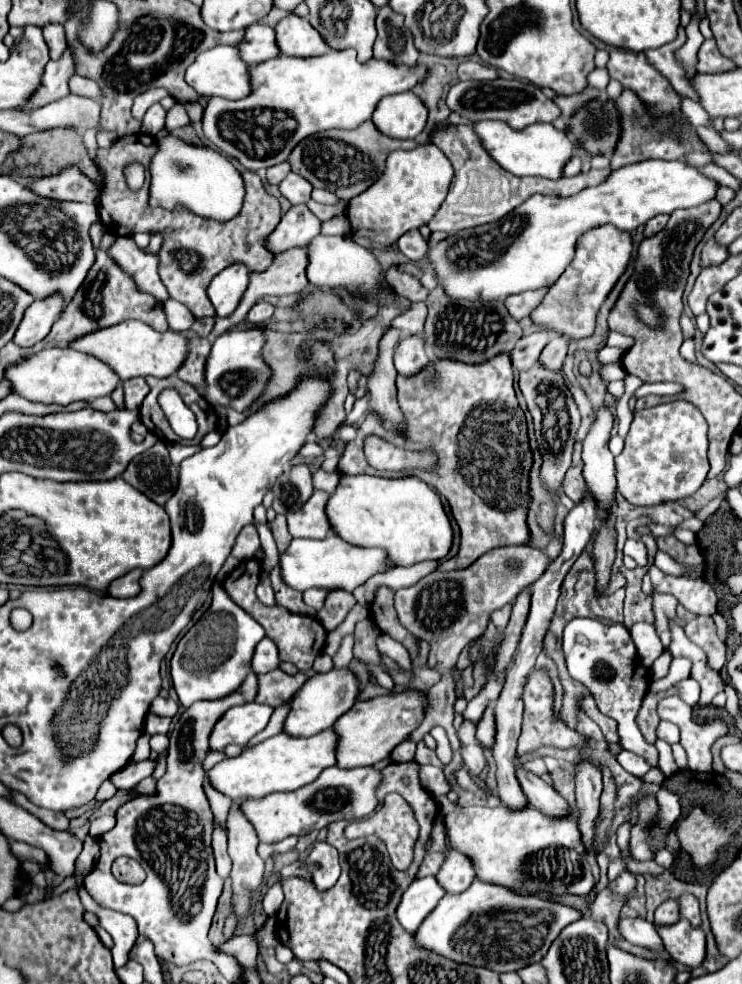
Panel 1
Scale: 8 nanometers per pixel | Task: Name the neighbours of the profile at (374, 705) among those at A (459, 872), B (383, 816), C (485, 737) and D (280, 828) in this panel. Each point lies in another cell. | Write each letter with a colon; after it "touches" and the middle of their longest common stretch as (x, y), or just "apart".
A: apart
B: apart
C: apart
D: touches (352, 768)

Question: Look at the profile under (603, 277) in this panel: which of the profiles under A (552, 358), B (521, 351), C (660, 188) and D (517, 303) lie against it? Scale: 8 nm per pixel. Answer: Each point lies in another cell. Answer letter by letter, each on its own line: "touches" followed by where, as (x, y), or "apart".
A: touches (563, 334)
B: touches (547, 328)
C: touches (580, 239)
D: touches (541, 300)

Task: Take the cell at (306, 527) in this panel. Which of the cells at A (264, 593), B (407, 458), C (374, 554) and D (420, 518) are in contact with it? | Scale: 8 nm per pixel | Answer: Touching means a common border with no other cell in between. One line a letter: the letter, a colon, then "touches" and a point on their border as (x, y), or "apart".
A: apart
B: apart
C: touches (312, 538)
D: touches (326, 515)

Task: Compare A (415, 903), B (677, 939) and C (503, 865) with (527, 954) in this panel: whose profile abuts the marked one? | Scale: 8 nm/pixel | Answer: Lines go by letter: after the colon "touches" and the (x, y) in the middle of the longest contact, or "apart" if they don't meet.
A: touches (429, 913)
B: apart
C: touches (514, 891)

